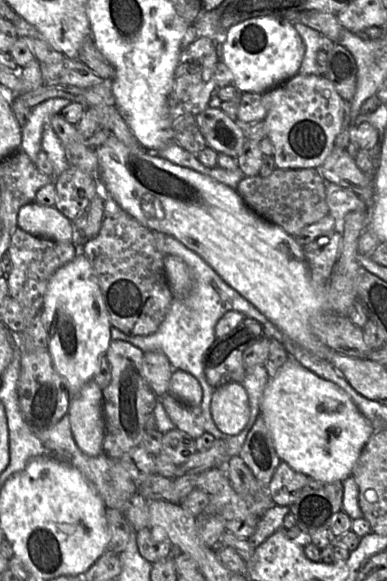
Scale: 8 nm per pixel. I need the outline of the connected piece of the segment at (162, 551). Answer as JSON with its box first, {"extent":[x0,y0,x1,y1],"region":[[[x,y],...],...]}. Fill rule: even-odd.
{"extent":[136,525,172,564],"region":[[[156,525],[136,532],[138,550],[152,564],[170,557],[172,541],[167,532]]]}

